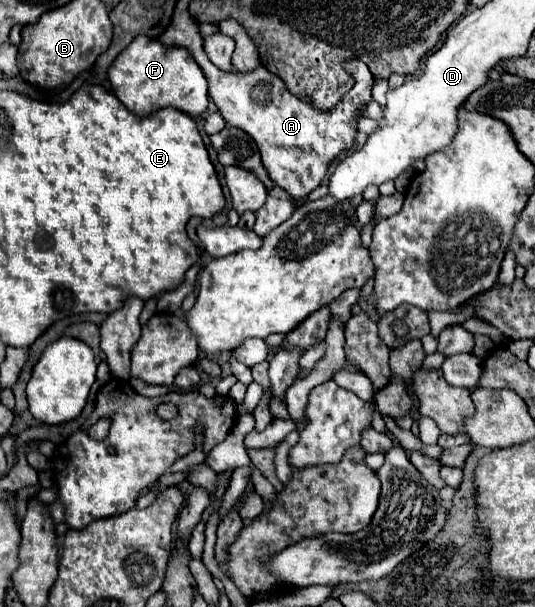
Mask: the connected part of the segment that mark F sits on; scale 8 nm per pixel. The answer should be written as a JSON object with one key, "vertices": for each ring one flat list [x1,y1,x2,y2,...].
{"vertices":[[136,36,108,68,108,82,114,96,138,116,150,116,162,108,176,108,198,116,208,106,208,82,188,50,164,46,154,38]]}

